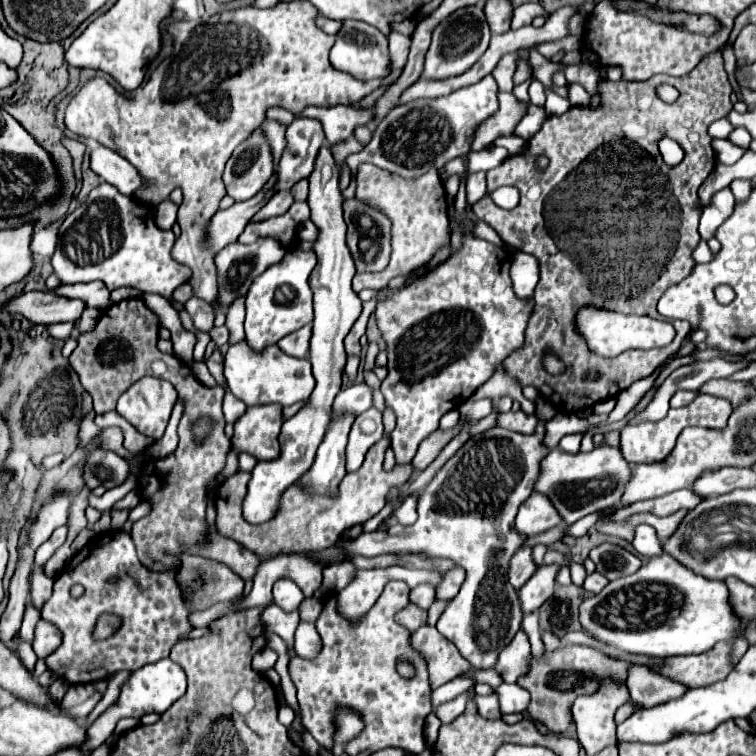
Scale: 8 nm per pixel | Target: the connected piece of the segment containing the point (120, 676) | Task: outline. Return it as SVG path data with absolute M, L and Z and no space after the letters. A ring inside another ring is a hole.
M121 671L108 679L107 690L87 718L87 727L91 724L118 698L121 686L129 679L131 672Z

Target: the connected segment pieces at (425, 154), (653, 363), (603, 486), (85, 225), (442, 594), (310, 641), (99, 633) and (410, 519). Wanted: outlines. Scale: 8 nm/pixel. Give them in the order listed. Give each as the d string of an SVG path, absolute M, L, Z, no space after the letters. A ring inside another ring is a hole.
M489 76L449 96L435 100L413 100L393 108L387 114L387 118L383 118L377 124L371 142L361 152L351 154L347 158L347 164L353 172L353 180L357 174L355 172L357 166L363 162L371 162L389 172L397 172L403 178L413 178L425 174L431 168L439 170L457 156L465 156L467 152L471 152L471 140L475 138L475 128L479 128L479 124L487 120L487 116L491 116L495 108L499 108L497 94L499 86Z
M719 50L705 56L689 74L681 78L657 74L645 82L603 80L599 92L603 94L601 108L573 106L561 116L549 116L543 128L529 140L529 146L523 154L511 156L499 168L487 172L489 190L497 190L499 186L515 186L519 190L521 200L513 210L503 210L495 206L495 202L489 196L485 196L477 204L473 204L471 212L479 220L489 224L505 244L519 252L533 254L539 262L541 276L533 298L535 312L531 314L529 326L525 330L525 344L523 348L517 348L515 352L511 352L511 356L507 356L505 368L511 376L515 376L521 382L521 386L535 386L541 392L541 396L549 400L557 410L577 412L601 400L613 398L621 390L629 388L633 382L651 376L669 354L679 350L681 340L689 334L691 326L681 324L681 328L677 328L675 340L665 348L627 350L615 358L603 358L595 356L583 344L583 336L579 336L575 328L575 312L579 312L579 308L585 306L595 306L603 310L661 320L661 314L657 312L657 300L669 286L679 284L679 280L685 280L685 276L691 274L691 268L695 268L693 250L699 244L697 190L715 168L715 156L711 152L713 138L709 136L707 128L711 122L725 118L733 110L733 104L729 100L731 90L733 88L731 82L727 80L727 72ZM663 82L673 84L681 92L677 102L665 104L657 98L655 88ZM663 136L677 140L679 146L683 148L685 158L681 164L667 166L663 162L661 152L657 148L657 142ZM539 154L549 158L549 168L545 172L535 170L535 158ZM531 186L539 186L537 198L527 196ZM545 348L553 348L555 354L561 356L561 360L565 360L569 372L561 376L547 374L541 364L541 354Z
M595 446L591 452L567 454L559 448L551 450L549 456L541 462L541 476L535 484L535 490L549 496L559 514L567 524L577 522L579 518L609 508L617 504L623 496L623 488L631 478L631 464L623 460L621 448L617 446Z
M99 184L59 228L59 244L53 254L53 270L63 284L101 280L109 290L131 286L171 298L173 290L191 278L191 268L171 258L175 235L157 228L151 210L121 194L111 184Z
M455 568L451 572L447 572L443 576L443 582L439 584L439 590L437 590L437 600L451 600L457 596L461 584L465 580L465 572L463 568Z
M299 620L299 626L295 630L295 642L293 642L295 654L301 658L315 658L321 650L321 640L311 622Z
M115 614L99 616L97 626L95 626L95 632L93 632L93 638L95 638L95 640L99 640L99 638L101 638L101 640L103 640L103 638L109 638L111 634L117 632L119 624L121 624L121 618L115 616Z
M417 494L407 496L403 500L403 504L395 510L395 516L397 516L399 524L403 524L403 526L415 524L415 520L417 520L417 510L415 508L417 508Z

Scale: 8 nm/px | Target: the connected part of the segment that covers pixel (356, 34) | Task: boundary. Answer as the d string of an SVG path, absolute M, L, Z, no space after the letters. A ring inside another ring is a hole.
M345 20L343 28L337 34L337 42L331 50L331 64L339 70L353 74L359 80L373 80L373 78L383 80L391 74L387 36L383 36L383 32L379 32L375 26L369 26L365 22Z

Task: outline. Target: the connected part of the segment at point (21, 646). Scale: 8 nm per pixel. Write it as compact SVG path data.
M17 634L15 640L11 640L11 648L15 648L17 654L19 654L19 658L21 658L21 662L23 662L29 670L33 670L33 666L35 666L35 662L37 662L37 656L35 656L31 644L27 644L25 640L19 640L19 634Z

